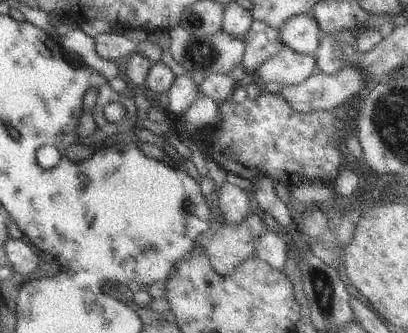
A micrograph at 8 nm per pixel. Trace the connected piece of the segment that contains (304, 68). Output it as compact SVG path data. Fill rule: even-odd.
M284 45L270 60L267 60L256 74L262 82L282 82L285 85L297 85L308 80L316 71L317 56L303 55Z

